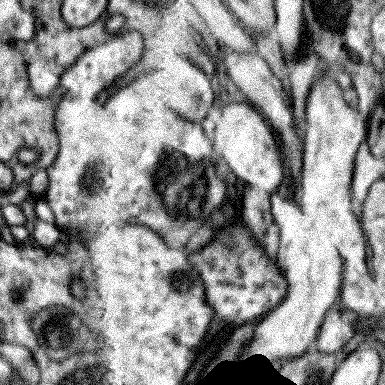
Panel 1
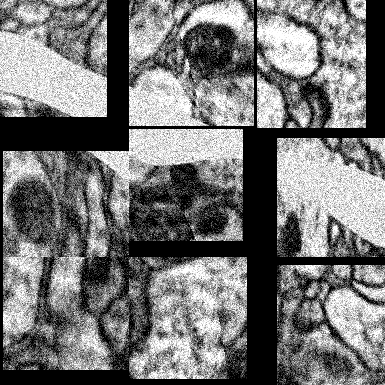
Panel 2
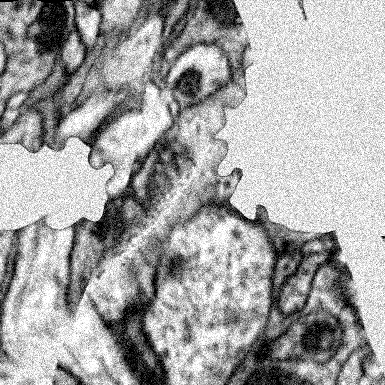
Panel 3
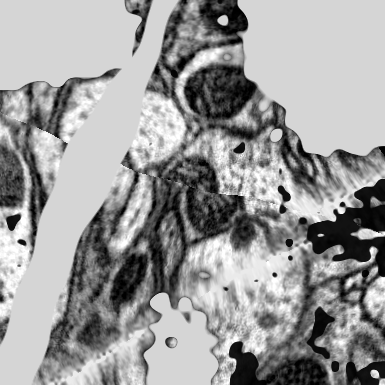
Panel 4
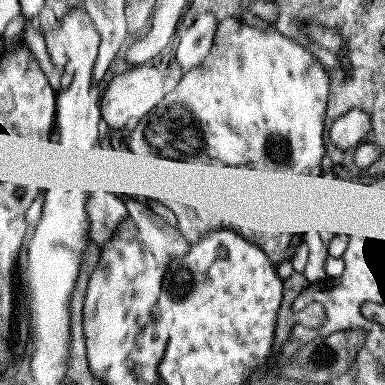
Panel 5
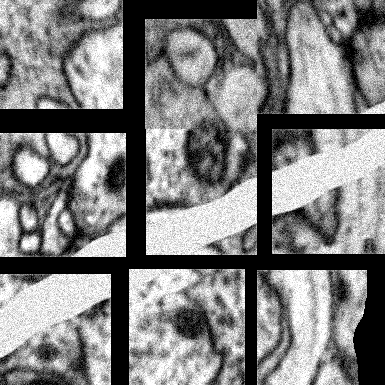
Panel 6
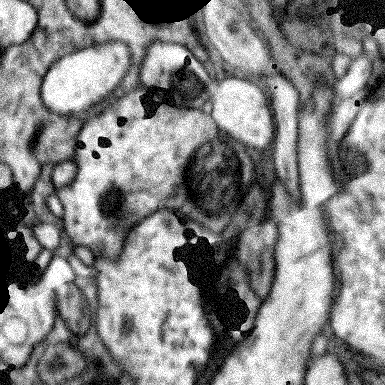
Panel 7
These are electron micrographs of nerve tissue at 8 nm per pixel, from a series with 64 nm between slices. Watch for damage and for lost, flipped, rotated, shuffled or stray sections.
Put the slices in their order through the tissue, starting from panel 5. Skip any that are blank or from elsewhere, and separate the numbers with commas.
5, 6, 1, 3, 7, 2, 4

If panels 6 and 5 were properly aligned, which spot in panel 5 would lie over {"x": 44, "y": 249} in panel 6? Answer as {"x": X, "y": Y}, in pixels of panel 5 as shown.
{"x": 320, "y": 273}

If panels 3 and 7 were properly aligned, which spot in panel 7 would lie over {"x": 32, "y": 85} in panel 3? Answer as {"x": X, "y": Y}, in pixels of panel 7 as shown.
{"x": 328, "y": 37}

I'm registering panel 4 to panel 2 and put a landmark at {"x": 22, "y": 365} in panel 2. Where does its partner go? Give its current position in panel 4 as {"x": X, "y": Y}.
{"x": 56, "y": 363}

